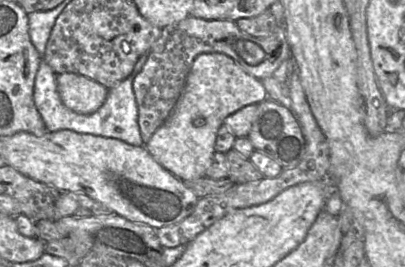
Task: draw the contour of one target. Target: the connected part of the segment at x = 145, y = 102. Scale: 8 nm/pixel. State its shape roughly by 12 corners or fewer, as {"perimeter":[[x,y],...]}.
{"perimeter":[[232,20],[162,28],[133,80],[143,144],[167,120],[194,59],[222,53],[263,80],[291,60]]}

